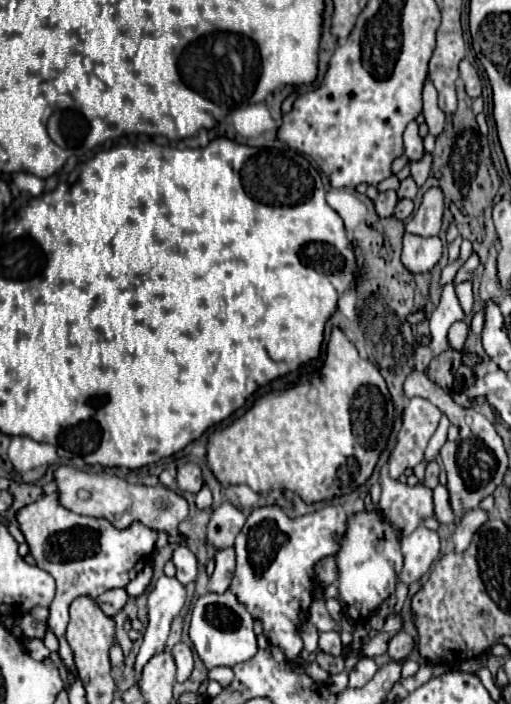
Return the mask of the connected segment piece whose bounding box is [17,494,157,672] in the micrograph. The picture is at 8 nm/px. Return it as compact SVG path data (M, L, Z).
M43 494L35 504L27 504L17 512L19 528L29 544L29 554L37 560L37 566L49 572L57 582L57 594L49 606L47 626L59 638L59 656L67 668L75 672L73 652L65 640L65 628L69 622L69 604L79 596L101 596L111 588L125 588L129 580L137 576L147 564L157 532L133 522L125 530L117 530L105 518L91 518L75 514L57 502L57 494Z

